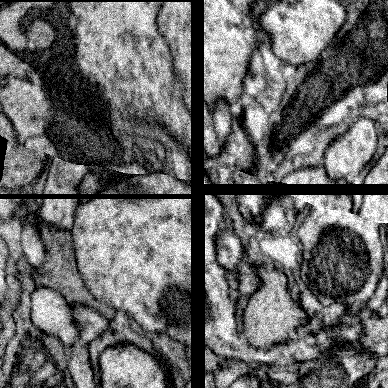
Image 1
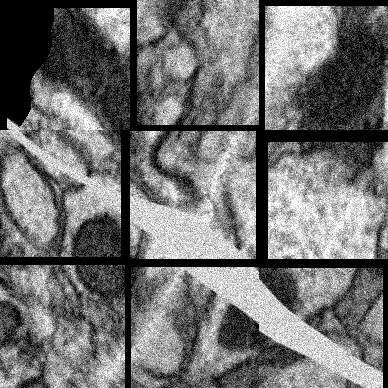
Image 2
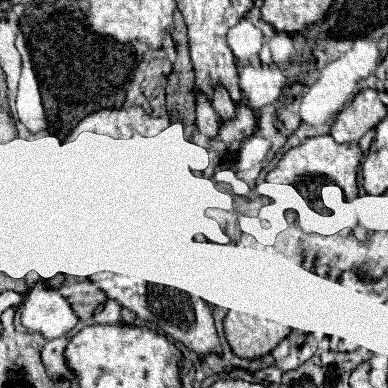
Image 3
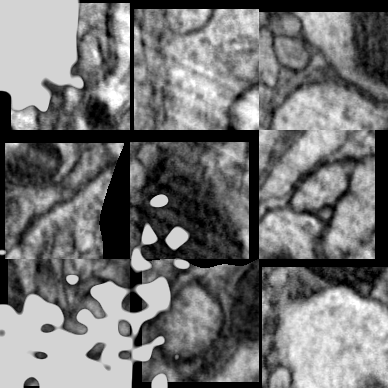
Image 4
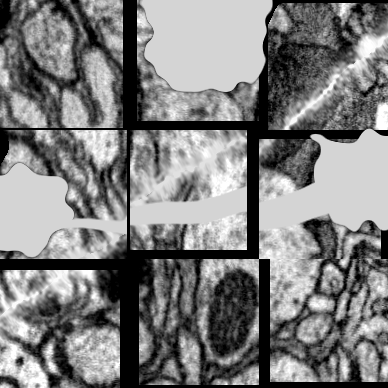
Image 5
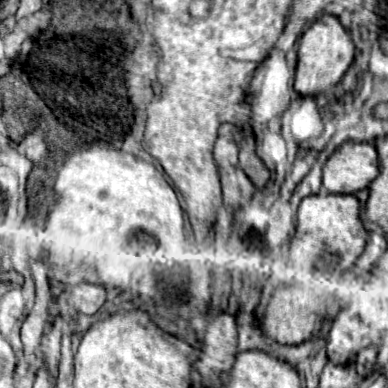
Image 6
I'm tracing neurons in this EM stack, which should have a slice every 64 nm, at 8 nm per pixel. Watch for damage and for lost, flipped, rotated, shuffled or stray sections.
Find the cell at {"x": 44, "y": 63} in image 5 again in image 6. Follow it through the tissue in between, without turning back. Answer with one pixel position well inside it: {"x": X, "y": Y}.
{"x": 326, "y": 56}

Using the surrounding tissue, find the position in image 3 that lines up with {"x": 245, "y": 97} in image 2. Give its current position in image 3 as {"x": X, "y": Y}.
{"x": 191, "y": 73}

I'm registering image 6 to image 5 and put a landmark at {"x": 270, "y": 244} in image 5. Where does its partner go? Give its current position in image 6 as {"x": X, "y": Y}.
{"x": 86, "y": 188}

